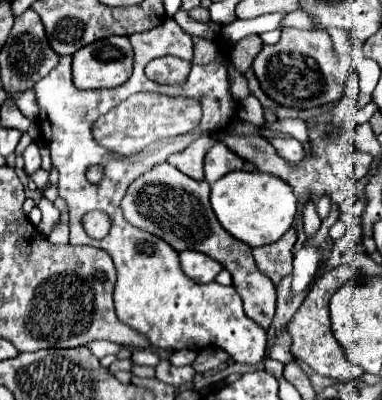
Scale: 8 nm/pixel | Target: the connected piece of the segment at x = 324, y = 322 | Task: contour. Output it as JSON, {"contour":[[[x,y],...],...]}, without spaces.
{"contour":[[[338,265],[336,269],[330,269],[326,273],[322,273],[308,289],[308,295],[304,299],[304,303],[300,305],[300,309],[296,311],[294,319],[288,325],[288,331],[292,335],[292,355],[298,361],[304,361],[312,371],[316,371],[318,375],[336,379],[336,381],[354,381],[360,379],[364,375],[364,371],[350,363],[342,351],[342,345],[334,339],[332,331],[330,331],[330,319],[328,319],[328,301],[330,297],[344,287],[348,281],[352,281],[356,275],[362,275],[356,267],[352,265]]]}

